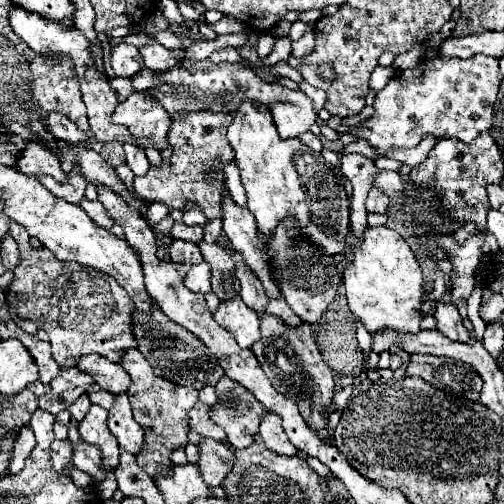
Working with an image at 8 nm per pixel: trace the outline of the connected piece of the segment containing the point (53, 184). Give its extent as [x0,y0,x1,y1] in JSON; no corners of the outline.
[36,169,88,203]

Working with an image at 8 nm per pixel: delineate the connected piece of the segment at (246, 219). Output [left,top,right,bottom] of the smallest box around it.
[222,189,280,297]

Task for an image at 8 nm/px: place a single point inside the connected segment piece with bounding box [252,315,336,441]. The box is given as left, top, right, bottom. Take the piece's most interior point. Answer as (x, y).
(289, 356)

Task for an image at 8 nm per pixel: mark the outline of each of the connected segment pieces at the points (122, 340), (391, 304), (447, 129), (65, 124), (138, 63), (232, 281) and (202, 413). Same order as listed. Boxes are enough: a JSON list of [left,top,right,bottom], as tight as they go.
[[6,221,136,367],[338,227,424,333],[354,55,500,147],[46,111,88,145],[110,43,142,77],[200,243,240,301],[188,401,224,441]]

